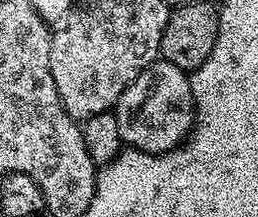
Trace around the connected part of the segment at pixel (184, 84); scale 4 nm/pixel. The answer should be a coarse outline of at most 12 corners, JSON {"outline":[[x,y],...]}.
{"outline":[[161,59],[112,111],[129,148],[167,153],[194,127],[187,70]]}

